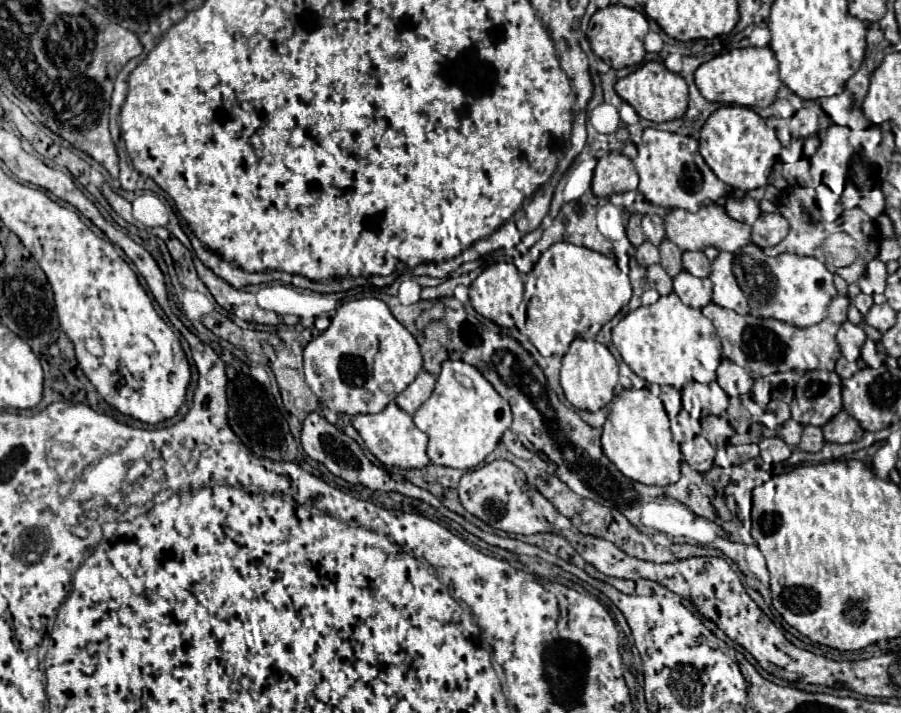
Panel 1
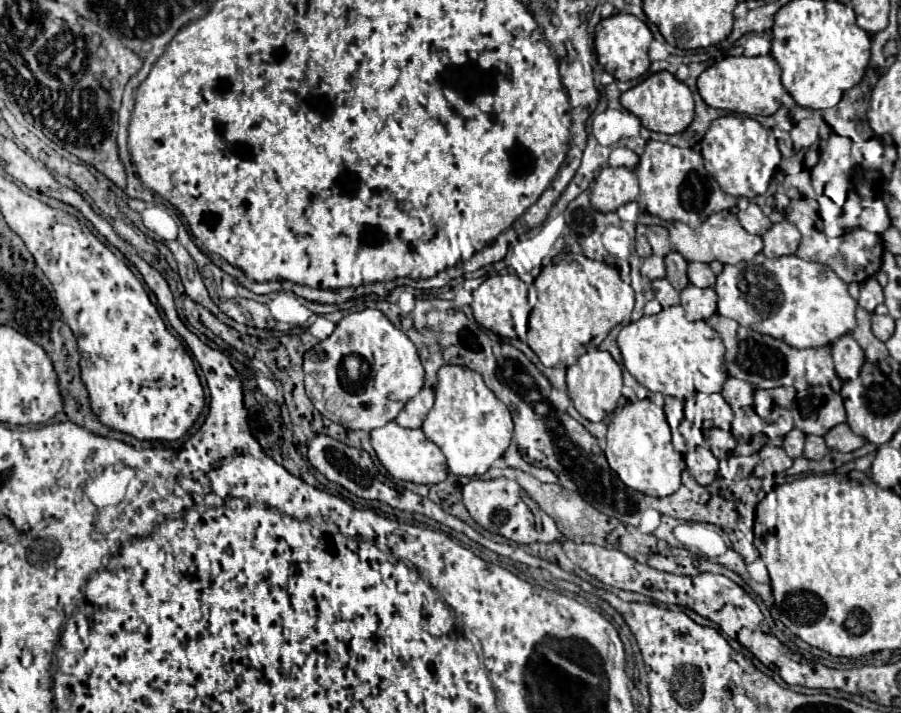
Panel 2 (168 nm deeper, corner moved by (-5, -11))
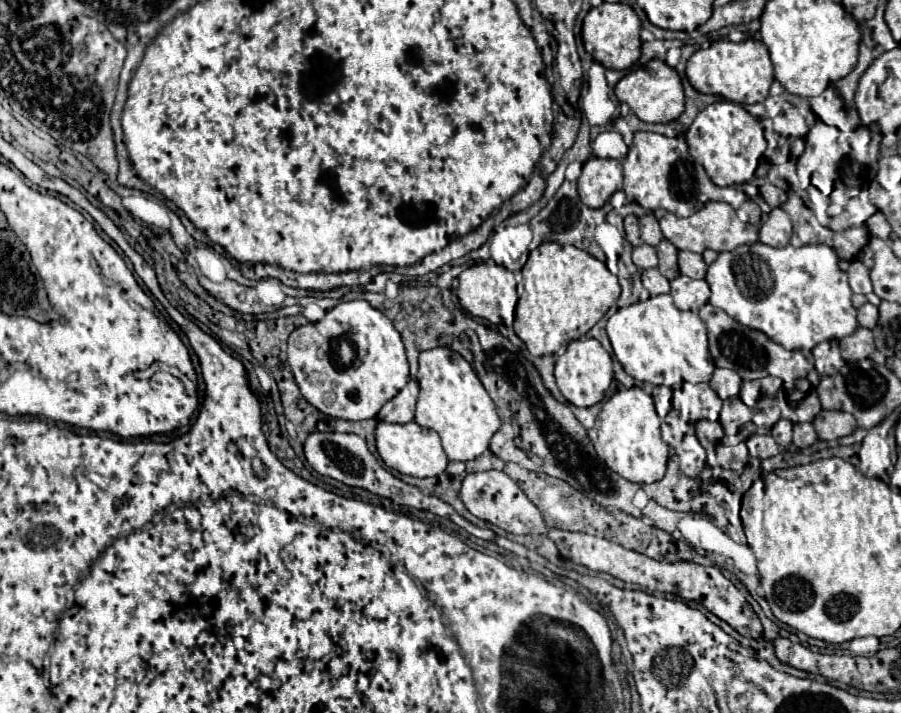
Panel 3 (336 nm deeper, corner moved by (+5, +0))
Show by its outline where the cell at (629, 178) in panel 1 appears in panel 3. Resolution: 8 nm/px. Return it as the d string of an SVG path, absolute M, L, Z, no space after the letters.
M592 156L584 166L578 178L580 200L590 208L602 208L608 198L622 190L622 164L618 160L602 160Z

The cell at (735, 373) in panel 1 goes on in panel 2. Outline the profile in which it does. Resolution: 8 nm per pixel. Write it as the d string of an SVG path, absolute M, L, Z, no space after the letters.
M728 377L722 389L722 395L726 399L726 403L732 409L740 409L746 405L752 405L752 395L754 395L754 387L748 381L736 379L736 377Z

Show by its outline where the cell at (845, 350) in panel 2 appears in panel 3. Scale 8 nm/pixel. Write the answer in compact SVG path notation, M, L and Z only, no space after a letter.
M836 338L820 342L812 354L816 358L816 370L820 376L834 376L844 366L844 360L840 356L840 342Z

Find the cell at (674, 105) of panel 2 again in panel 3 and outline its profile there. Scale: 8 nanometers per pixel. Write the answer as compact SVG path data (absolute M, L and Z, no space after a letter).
M650 60L648 64L632 70L616 84L614 92L616 98L626 102L642 122L672 122L684 112L684 90L680 76L662 60Z

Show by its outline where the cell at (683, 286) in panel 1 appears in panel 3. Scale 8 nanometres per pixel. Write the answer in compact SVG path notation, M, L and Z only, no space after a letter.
M678 276L670 282L670 296L680 310L698 310L710 298L710 286L706 280L694 280L688 276Z

